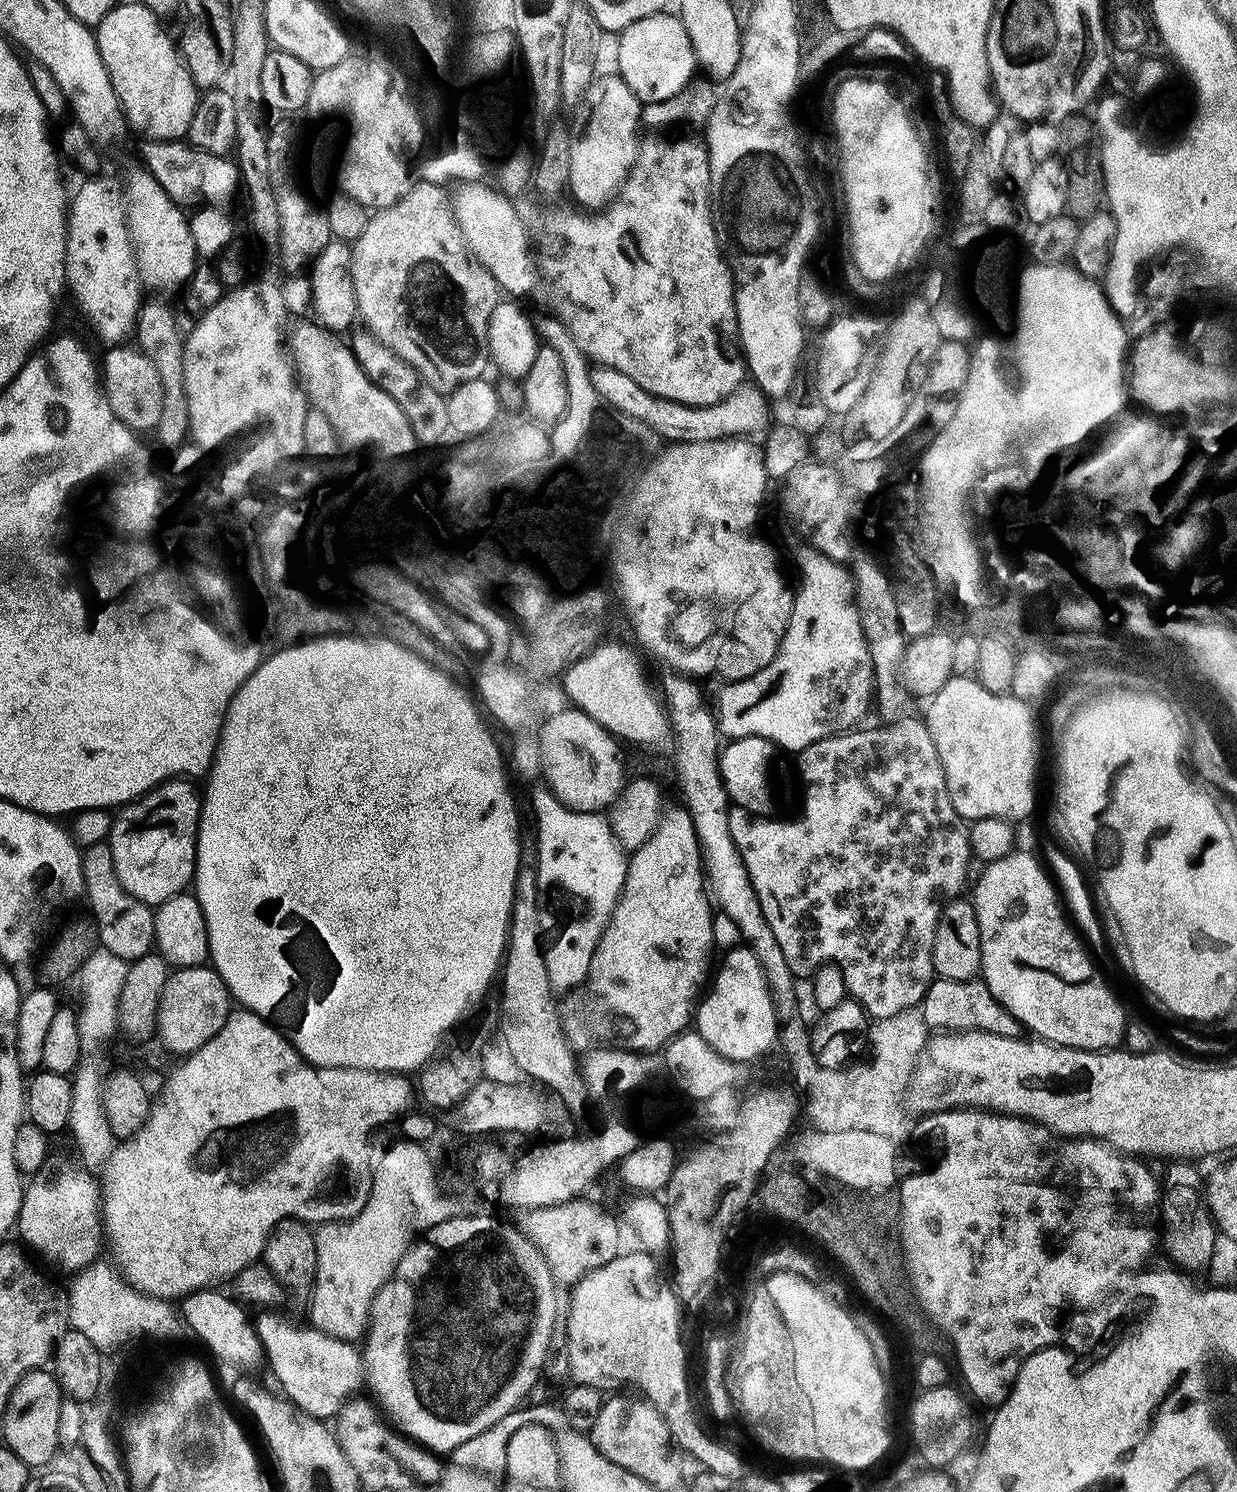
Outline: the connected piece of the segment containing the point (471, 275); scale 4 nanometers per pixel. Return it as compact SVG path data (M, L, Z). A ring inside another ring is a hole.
M421 179L413 183L405 196L394 202L389 208L381 208L369 219L366 230L352 244L352 277L354 278L354 294L356 295L356 311L359 319L364 320L371 335L381 340L403 363L407 364L413 373L417 372L436 392L447 394L453 392L462 382L470 382L481 375L486 364L486 349L488 346L488 323L490 314L494 314L498 303L498 285L496 279L472 256L472 251L466 246L466 238L462 238L462 230L458 230L458 222L454 218L452 198L449 189L443 184L432 184Z

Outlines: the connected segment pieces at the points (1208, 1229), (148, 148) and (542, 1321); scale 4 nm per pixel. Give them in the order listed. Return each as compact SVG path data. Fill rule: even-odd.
M1178 1158L1171 1161L1162 1176L1162 1191L1158 1202L1158 1218L1162 1220L1164 1250L1175 1267L1186 1272L1207 1269L1212 1258L1214 1240L1218 1233L1208 1211L1203 1194L1204 1178L1193 1161Z
M145 139L143 143L139 159L178 205L203 202L208 206L224 206L236 191L241 191L240 165L235 159L215 156L212 152L191 147L184 142Z
M461 1214L429 1228L400 1259L392 1277L384 1283L382 1290L378 1290L378 1294L372 1299L372 1310L368 1314L368 1330L362 1344L362 1355L366 1384L369 1389L372 1387L371 1395L379 1411L391 1421L397 1433L403 1434L409 1441L419 1444L421 1448L427 1448L433 1454L440 1454L439 1452L450 1454L458 1446L462 1446L462 1442L470 1442L470 1438L482 1434L487 1428L506 1418L506 1414L515 1412L521 1407L525 1403L524 1395L535 1386L536 1379L542 1376L544 1359L550 1346L550 1334L558 1307L556 1295L558 1295L556 1283L552 1280L542 1254L527 1240L519 1227L511 1228L510 1225L503 1224L492 1216Z

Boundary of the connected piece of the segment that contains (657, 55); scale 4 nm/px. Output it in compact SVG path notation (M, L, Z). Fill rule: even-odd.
M662 11L653 16L638 18L638 22L619 33L618 75L644 104L674 98L678 90L693 83L692 71L695 73L698 68L696 55L690 46L690 34L686 34L686 26L682 26L679 15L668 15L667 11Z

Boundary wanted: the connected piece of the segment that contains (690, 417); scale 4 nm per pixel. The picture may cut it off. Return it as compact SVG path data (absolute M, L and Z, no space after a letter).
M596 364L589 371L588 377L598 390L598 398L606 402L614 410L626 414L630 418L638 418L642 426L646 426L661 441L674 444L693 444L694 442L710 442L721 438L752 438L755 432L764 434L770 428L770 401L759 388L751 383L741 383L731 389L724 399L705 408L690 408L685 404L675 404L662 400L642 390L634 378L626 378L622 370L614 370L605 364Z

